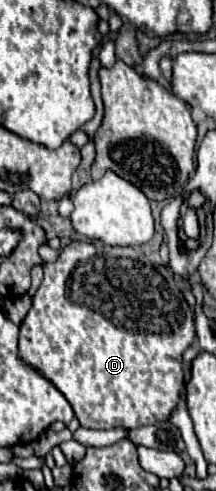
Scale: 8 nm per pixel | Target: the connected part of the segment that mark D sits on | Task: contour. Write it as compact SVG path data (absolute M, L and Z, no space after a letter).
M71 242L69 246L63 248L63 254L59 256L57 262L45 264L45 278L39 286L39 290L33 296L33 304L25 320L21 322L21 334L19 334L19 352L21 358L37 368L47 380L51 380L59 392L69 400L73 406L73 412L77 420L81 422L83 428L93 428L93 430L109 430L109 428L139 428L145 424L157 424L163 420L169 420L171 412L175 410L179 402L179 394L183 388L183 368L181 368L181 356L183 352L191 346L195 340L195 312L189 308L189 304L183 298L183 292L179 284L175 282L173 274L157 264L157 270L153 262L143 254L137 252L135 248L119 248L119 246L95 246L89 242Z

